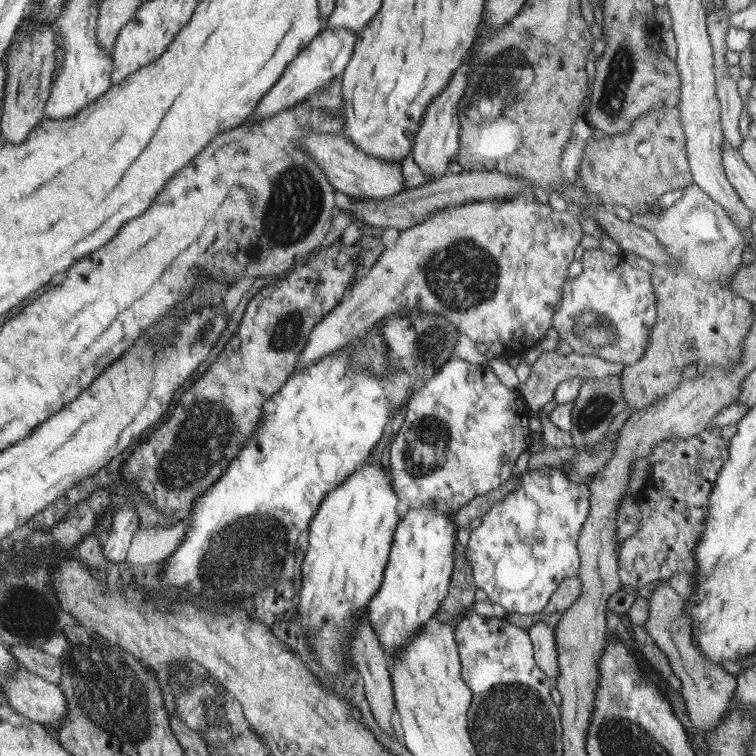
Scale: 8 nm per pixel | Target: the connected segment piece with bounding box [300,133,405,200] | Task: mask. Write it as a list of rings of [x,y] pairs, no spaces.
[[[313,133],[302,138],[302,147],[306,146],[308,153],[314,157],[314,161],[320,165],[332,187],[353,198],[388,198],[396,196],[404,190],[404,179],[402,179],[402,165],[398,161],[386,161],[372,155],[366,155],[362,149],[352,144],[352,139],[345,134],[320,135]]]

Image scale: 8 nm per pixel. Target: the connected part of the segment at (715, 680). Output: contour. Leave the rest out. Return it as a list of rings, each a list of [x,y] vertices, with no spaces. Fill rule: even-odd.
[[[659,584],[652,592],[649,598],[650,610],[648,610],[648,618],[644,620],[643,626],[648,634],[653,638],[654,642],[659,646],[662,652],[665,652],[674,674],[680,678],[682,682],[681,695],[686,702],[688,716],[694,723],[699,734],[710,733],[712,729],[716,729],[716,725],[720,723],[720,719],[728,713],[730,706],[733,704],[733,692],[737,685],[737,677],[728,673],[722,666],[708,661],[704,657],[704,653],[700,651],[700,647],[694,643],[694,639],[690,634],[690,620],[686,620],[684,611],[685,599],[680,597],[674,588],[670,585]]]

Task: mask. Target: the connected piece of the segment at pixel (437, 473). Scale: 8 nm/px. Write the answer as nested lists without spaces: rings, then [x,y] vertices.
[[[452,358],[434,378],[413,394],[408,411],[390,450],[394,490],[409,508],[434,503],[436,509],[456,512],[466,502],[502,486],[512,474],[516,461],[530,446],[528,408],[518,390],[505,386],[488,365],[476,365]]]

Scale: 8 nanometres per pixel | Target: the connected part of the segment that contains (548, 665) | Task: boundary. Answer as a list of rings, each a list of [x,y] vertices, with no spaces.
[[[543,620],[533,624],[529,630],[535,644],[535,657],[539,667],[547,673],[548,678],[556,685],[556,678],[560,676],[558,669],[558,651],[554,629]]]

